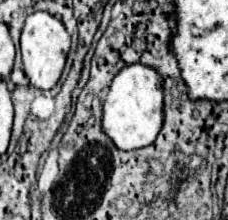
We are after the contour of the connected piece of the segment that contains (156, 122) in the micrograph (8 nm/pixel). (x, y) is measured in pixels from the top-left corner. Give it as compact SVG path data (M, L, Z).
M143 64L123 68L111 82L103 102L103 132L113 140L119 150L137 150L155 142L163 126L163 80Z

